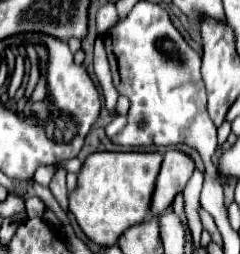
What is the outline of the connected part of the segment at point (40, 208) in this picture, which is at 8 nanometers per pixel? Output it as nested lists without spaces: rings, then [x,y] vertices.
[[[30,197],[24,201],[28,217],[42,217],[44,215],[44,203],[38,197]]]

